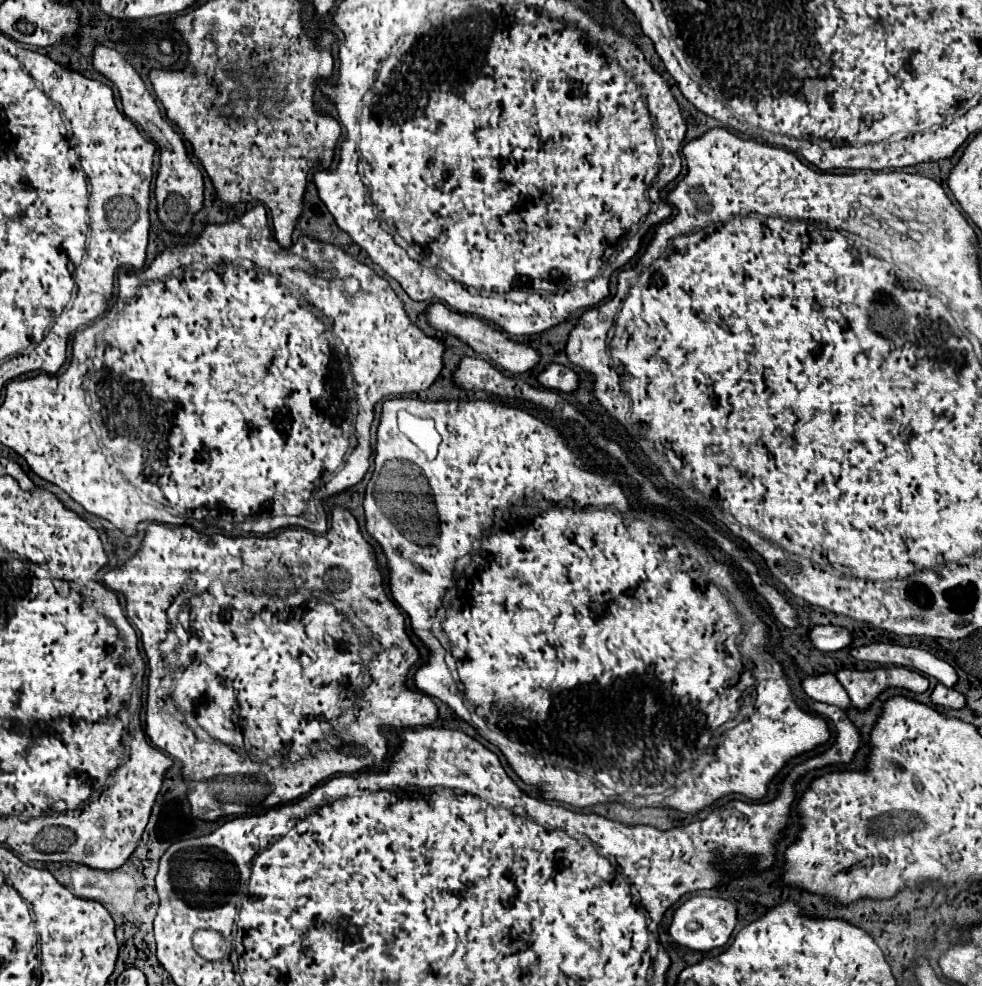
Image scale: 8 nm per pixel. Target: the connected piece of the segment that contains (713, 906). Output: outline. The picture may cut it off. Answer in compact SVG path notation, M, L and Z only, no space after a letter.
M692 896L674 912L670 936L674 942L688 946L692 950L712 950L724 946L730 940L734 926L736 926L736 908L732 906L732 902L724 898Z

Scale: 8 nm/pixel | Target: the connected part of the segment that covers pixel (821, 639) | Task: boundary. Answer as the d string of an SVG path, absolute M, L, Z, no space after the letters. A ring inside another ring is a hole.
M816 626L810 630L810 640L822 652L838 652L852 644L852 634L840 626Z

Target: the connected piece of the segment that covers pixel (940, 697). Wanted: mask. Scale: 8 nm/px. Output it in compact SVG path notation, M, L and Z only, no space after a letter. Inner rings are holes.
M938 684L932 690L930 700L936 706L942 706L942 708L958 708L958 710L962 710L964 708L964 702L966 702L960 692L956 692L954 688L946 688L944 684Z

